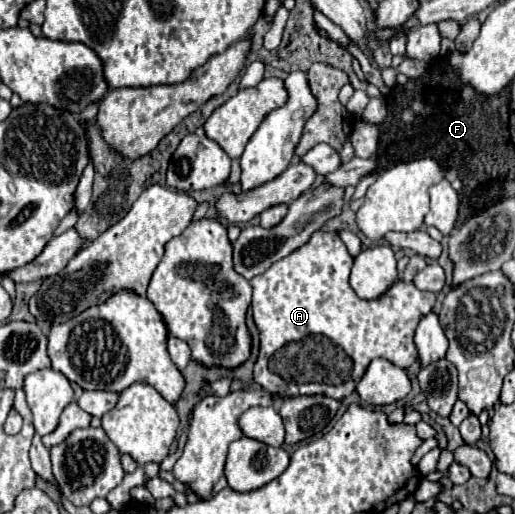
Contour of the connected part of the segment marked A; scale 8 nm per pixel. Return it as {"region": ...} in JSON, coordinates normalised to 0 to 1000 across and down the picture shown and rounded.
{"region":[[[612,449],[588,481],[573,484],[546,508],[530,512],[515,531],[487,543],[491,621],[507,660],[507,683],[495,706],[495,741],[511,757],[546,776],[619,765],[647,776],[666,776],[689,761],[720,698],[748,695],[783,718],[810,702],[810,687],[798,687],[802,652],[817,617],[841,605],[845,570],[814,566],[806,554],[783,554],[783,547],[771,547],[740,582],[705,586],[678,551],[685,510],[687,502],[662,469],[658,453]]]}

